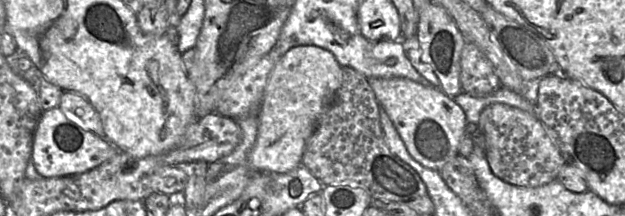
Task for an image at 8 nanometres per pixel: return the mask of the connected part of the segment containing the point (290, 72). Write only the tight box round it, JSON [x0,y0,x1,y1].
[248,45,342,173]

